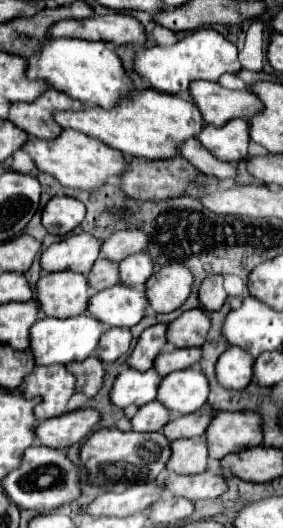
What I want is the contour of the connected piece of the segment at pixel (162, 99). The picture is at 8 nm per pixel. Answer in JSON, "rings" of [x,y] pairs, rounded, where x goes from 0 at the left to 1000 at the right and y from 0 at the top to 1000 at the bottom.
{"rings":[[[551,169],[488,172],[481,180],[438,188],[417,203],[382,210],[360,203],[325,203],[304,210],[212,210],[191,214],[191,225],[226,244],[290,248],[431,286],[438,294],[516,297],[516,301],[594,301],[636,294],[629,278],[657,263],[693,259],[721,244],[707,206],[686,195],[657,191],[636,180],[565,176]]]}

